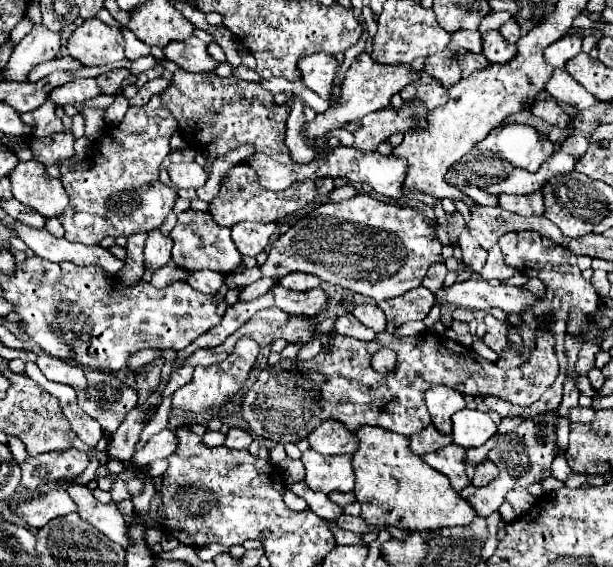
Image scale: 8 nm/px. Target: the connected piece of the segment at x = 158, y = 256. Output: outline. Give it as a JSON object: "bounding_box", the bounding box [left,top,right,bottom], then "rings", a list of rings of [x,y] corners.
{"bounding_box":[144,230,172,272],"rings":[[[158,230],[148,232],[148,240],[144,248],[146,268],[156,272],[158,268],[166,266],[170,262],[170,250],[172,250],[172,240],[168,238],[168,234],[160,234]]]}

